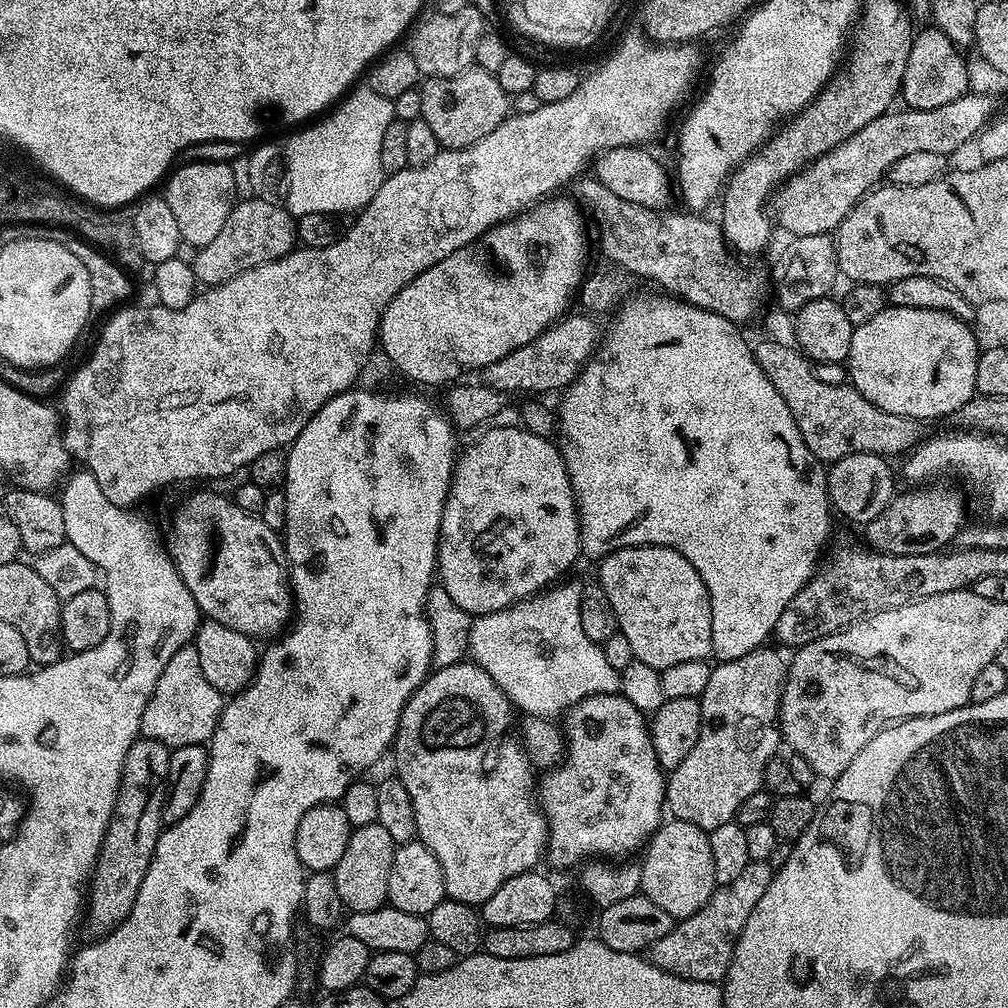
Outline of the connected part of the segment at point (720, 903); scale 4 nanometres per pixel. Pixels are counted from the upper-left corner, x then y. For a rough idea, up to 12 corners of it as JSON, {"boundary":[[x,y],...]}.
{"boundary":[[749,862],[697,912],[675,921],[647,960],[715,985],[728,975],[771,863]]}

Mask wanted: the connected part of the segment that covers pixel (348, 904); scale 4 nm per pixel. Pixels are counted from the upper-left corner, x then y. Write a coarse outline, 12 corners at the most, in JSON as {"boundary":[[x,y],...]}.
{"boundary":[[380,824],[348,839],[334,870],[349,913],[388,904],[397,847]]}

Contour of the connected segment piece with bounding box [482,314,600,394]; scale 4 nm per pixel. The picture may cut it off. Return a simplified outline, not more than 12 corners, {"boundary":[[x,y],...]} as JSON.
{"boundary":[[567,315],[483,369],[495,391],[561,391],[600,333]]}

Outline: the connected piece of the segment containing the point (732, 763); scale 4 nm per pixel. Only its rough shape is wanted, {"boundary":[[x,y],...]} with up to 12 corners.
{"boundary":[[786,660],[713,667],[698,742],[667,811],[707,833],[735,821],[782,748]]}

